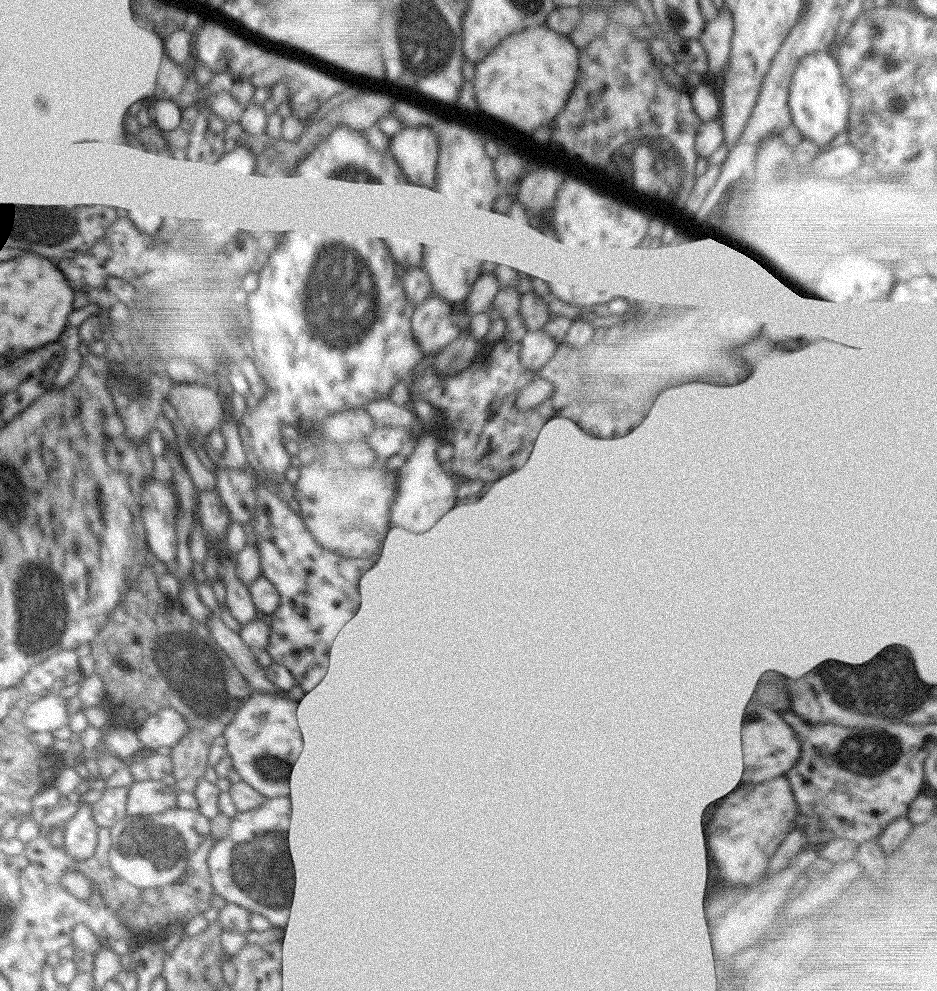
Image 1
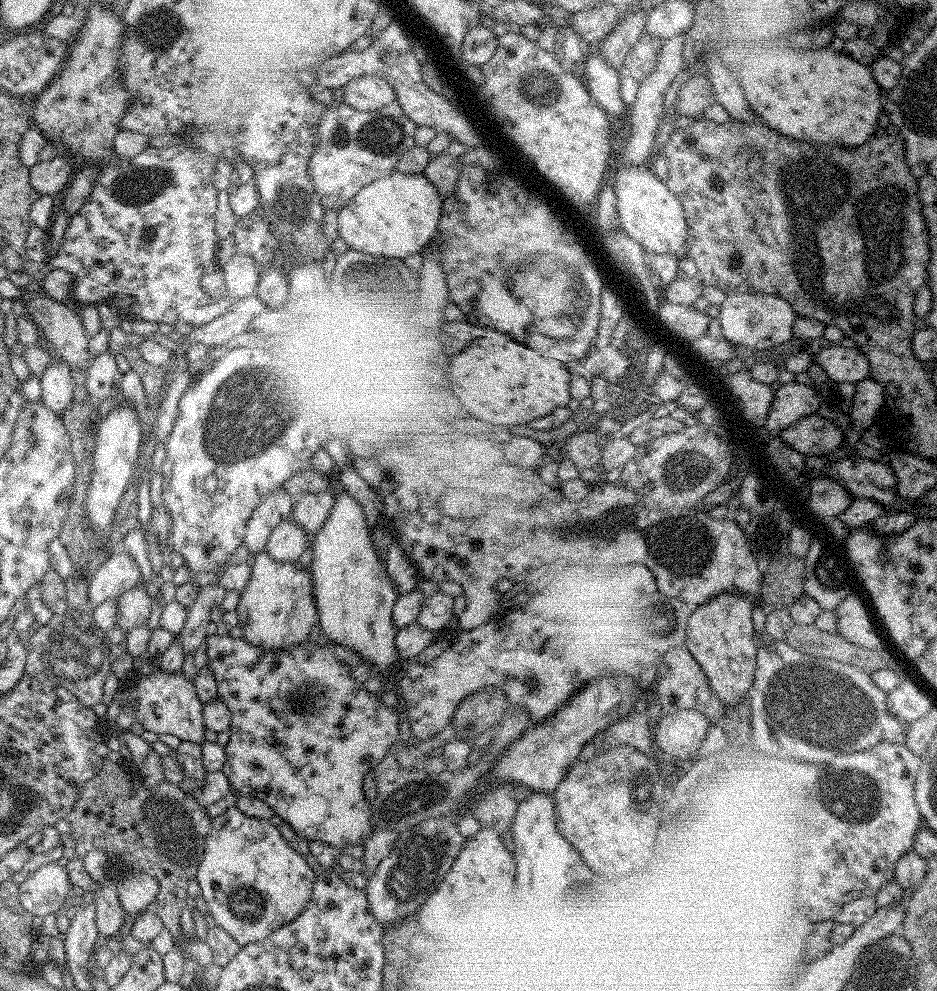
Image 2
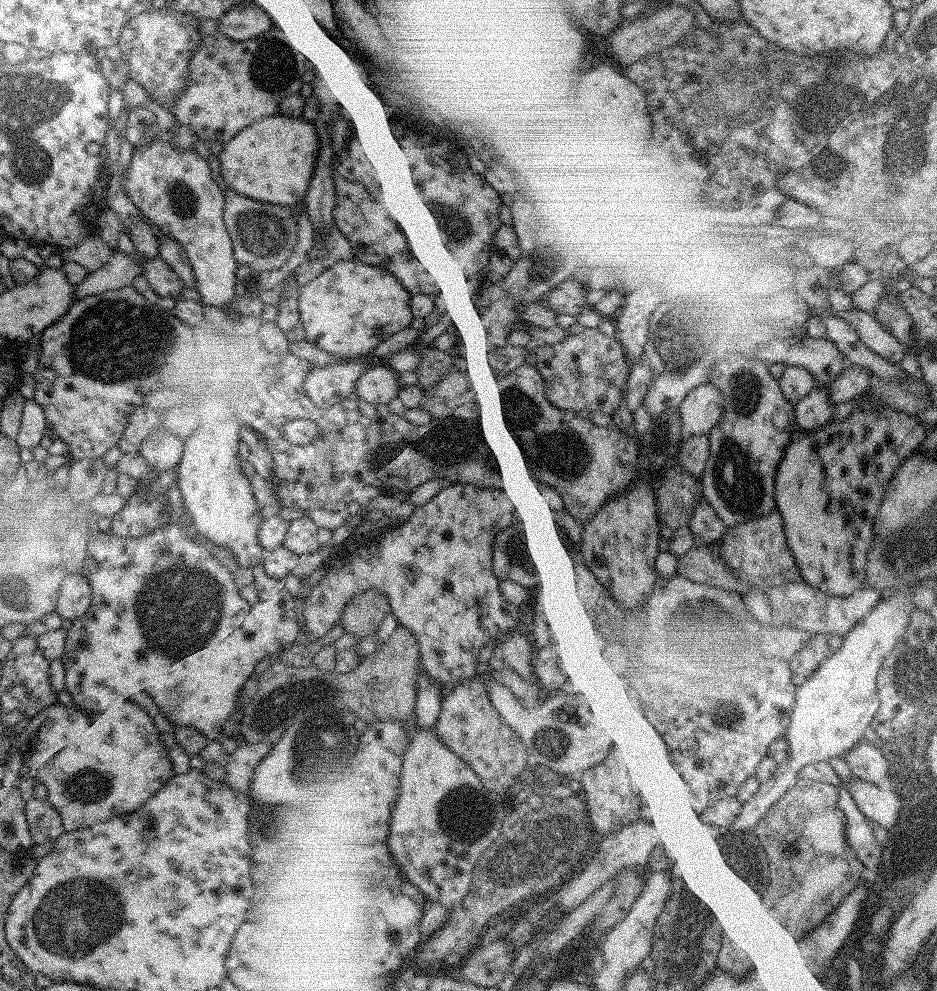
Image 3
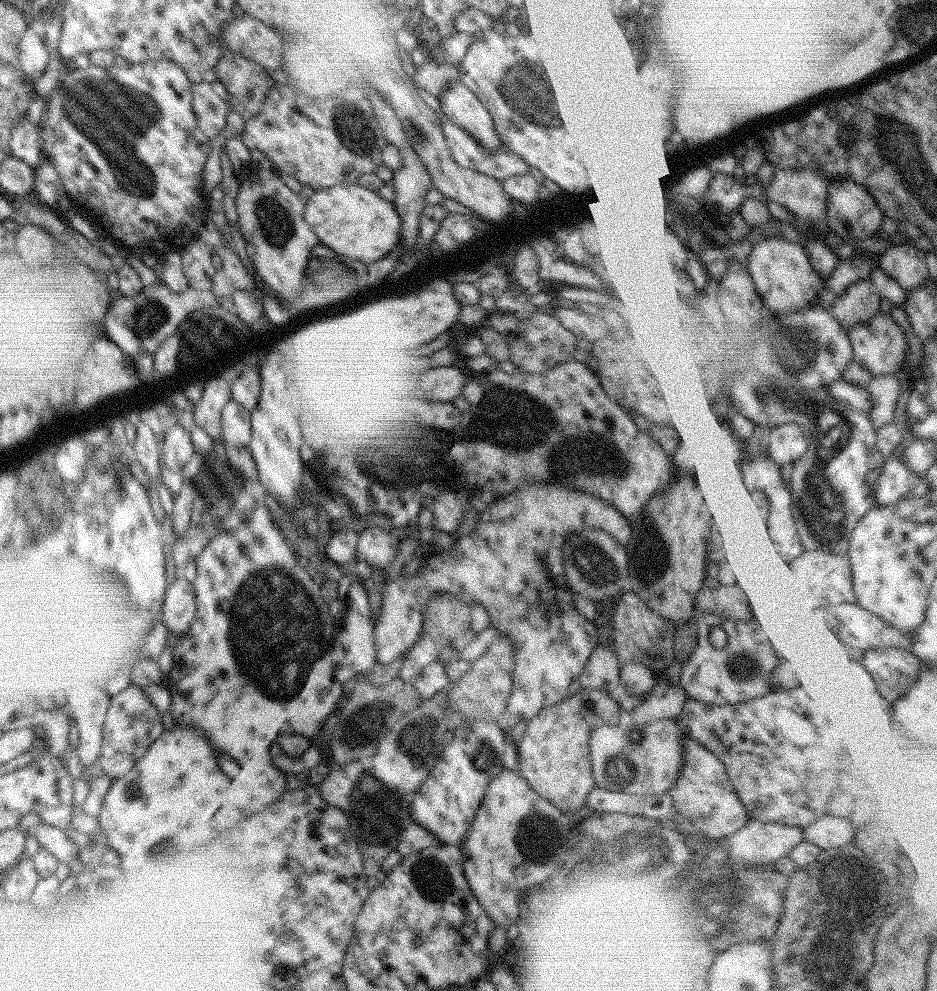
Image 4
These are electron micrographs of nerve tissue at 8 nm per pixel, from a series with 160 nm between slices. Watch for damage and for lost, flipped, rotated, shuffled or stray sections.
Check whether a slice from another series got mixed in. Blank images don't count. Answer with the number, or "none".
none

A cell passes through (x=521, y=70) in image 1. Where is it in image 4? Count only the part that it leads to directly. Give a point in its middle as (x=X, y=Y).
(x=358, y=222)

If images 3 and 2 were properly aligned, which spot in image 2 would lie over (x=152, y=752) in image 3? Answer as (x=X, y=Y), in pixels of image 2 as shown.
(x=291, y=858)

